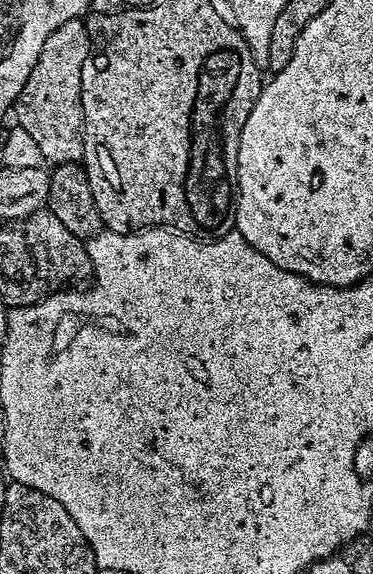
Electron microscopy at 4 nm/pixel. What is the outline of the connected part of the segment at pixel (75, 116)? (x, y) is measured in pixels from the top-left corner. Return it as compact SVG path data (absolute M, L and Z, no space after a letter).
M80 17L63 23L63 27L55 27L55 31L51 31L51 35L47 35L47 43L43 43L43 51L39 51L39 59L35 63L23 91L17 96L16 124L23 131L27 131L27 135L31 135L31 139L35 139L35 147L39 147L42 158L53 165L62 165L68 161L80 162L85 152L81 123L81 76L90 44L91 38L85 21Z

